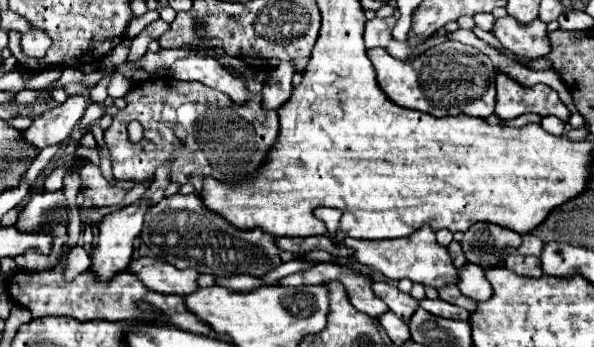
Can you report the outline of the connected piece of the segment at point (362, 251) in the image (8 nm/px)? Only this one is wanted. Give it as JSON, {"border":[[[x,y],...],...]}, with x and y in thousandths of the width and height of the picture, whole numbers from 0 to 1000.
{"border":[[[712,648],[705,666],[699,666],[692,683],[678,689],[645,689],[645,695],[614,695],[614,689],[581,689],[581,706],[598,723],[598,746],[628,781],[641,781],[655,804],[692,804],[695,816],[726,821],[732,833],[742,833],[756,816],[769,816],[773,793],[769,775],[753,729],[749,712],[742,712],[732,689],[732,671],[726,654]]]}

